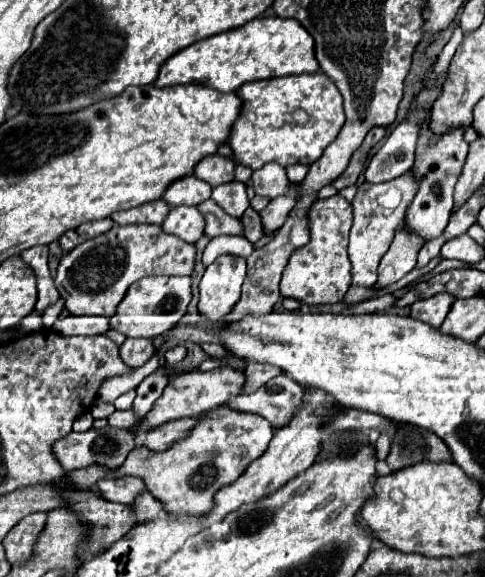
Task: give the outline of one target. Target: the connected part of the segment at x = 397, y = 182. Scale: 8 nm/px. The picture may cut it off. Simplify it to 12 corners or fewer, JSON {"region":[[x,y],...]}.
{"region":[[414,172],[360,184],[352,202],[352,286],[374,286],[406,208]]}

